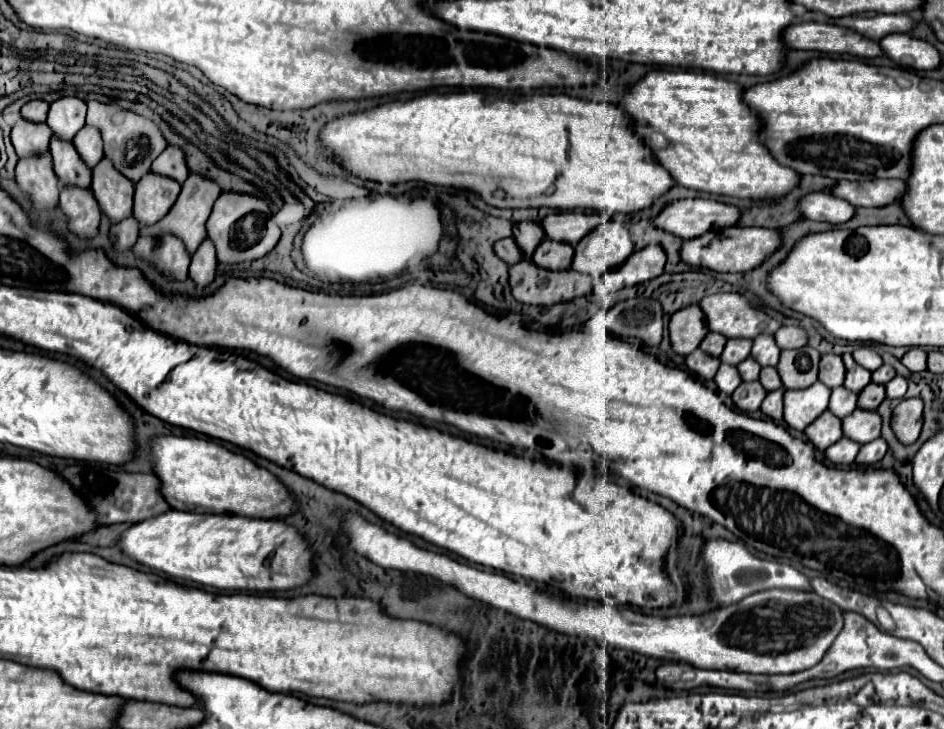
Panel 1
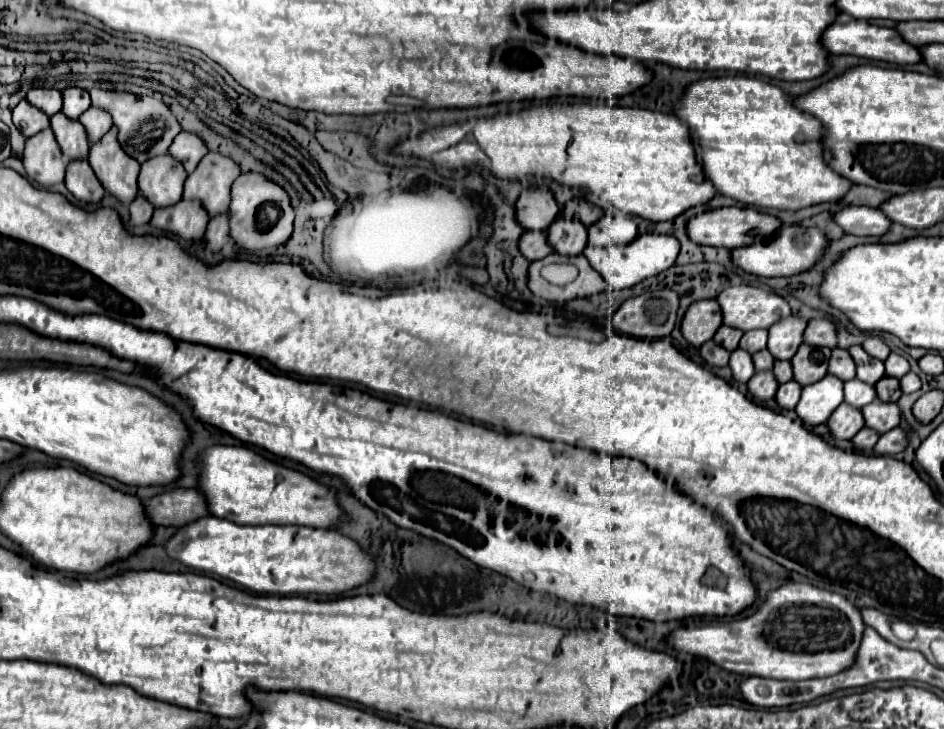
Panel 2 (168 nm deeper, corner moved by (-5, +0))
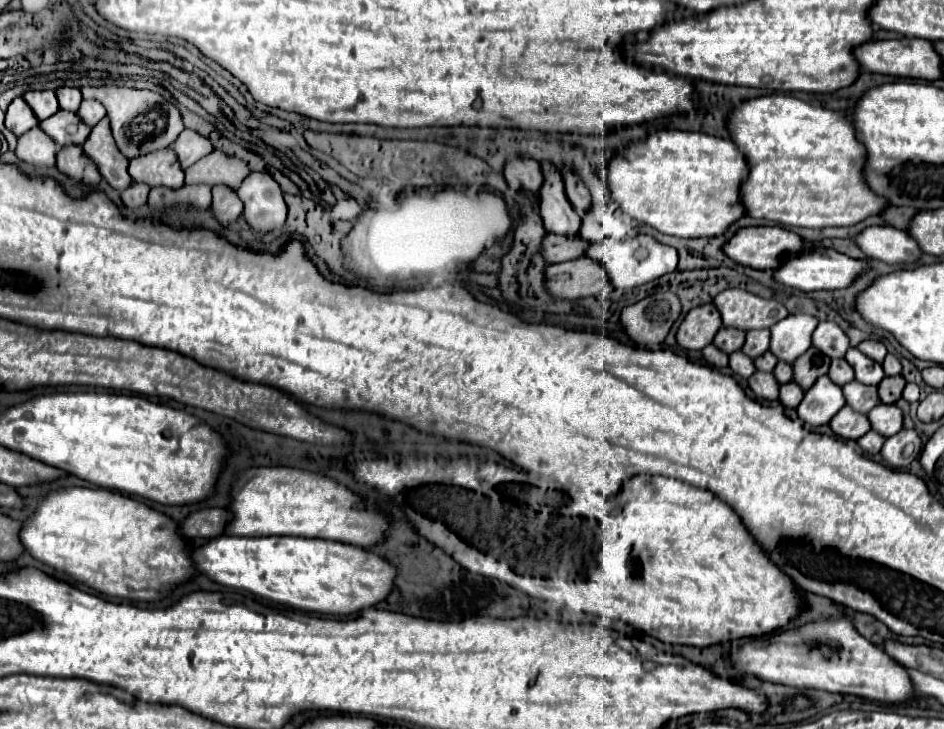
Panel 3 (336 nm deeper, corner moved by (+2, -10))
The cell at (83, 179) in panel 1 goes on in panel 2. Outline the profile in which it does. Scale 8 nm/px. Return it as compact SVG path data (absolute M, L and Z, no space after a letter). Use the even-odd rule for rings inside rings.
M56 114L50 118L50 128L62 152L70 160L88 160L90 144L88 144L84 126L80 126L80 122L72 122L64 114Z

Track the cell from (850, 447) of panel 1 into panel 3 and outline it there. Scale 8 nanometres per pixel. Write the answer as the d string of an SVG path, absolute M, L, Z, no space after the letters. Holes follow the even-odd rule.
M869 430L865 436L861 436L857 442L859 442L859 446L865 450L865 452L869 452L869 454L879 454L881 452L881 448L883 448L883 444L885 444L885 440L887 438L883 438L881 434L877 434L875 430Z

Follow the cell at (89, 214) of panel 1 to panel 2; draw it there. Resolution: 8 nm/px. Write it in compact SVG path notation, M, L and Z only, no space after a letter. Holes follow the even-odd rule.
M70 162L68 164L66 188L80 202L100 202L104 196L104 188L96 180L88 162Z

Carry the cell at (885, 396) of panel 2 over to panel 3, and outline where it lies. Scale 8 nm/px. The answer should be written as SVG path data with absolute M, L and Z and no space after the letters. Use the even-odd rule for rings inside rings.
M901 374L897 376L887 376L879 384L879 396L883 404L895 404L901 398L901 392L905 388L905 378Z

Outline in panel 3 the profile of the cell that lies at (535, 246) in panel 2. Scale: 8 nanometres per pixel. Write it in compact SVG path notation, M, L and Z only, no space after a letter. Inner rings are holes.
M549 234L543 242L543 254L549 264L555 262L565 262L565 260L575 260L585 256L589 242L585 242L579 234L575 236L559 236L559 234Z

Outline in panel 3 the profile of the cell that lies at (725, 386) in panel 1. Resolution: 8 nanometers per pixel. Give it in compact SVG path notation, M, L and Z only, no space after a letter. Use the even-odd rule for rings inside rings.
M737 350L737 352L733 352L733 354L729 356L729 366L731 366L731 370L733 370L737 376L741 376L741 378L749 378L749 376L755 372L753 360L751 360L747 354L743 354L741 350Z

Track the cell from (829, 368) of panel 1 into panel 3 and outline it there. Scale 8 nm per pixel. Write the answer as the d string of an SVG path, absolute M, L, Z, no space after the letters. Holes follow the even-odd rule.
M833 360L831 362L831 368L829 368L829 378L833 380L833 382L837 382L839 386L843 386L845 382L849 382L849 380L853 380L855 378L855 374L853 374L853 368L847 364L847 360Z

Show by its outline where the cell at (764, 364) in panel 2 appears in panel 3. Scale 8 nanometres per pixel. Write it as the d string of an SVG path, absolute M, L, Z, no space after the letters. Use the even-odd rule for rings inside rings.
M771 352L761 354L761 358L755 358L755 366L757 366L757 370L763 370L763 372L773 372L773 368L775 368L777 362L779 362L777 356L771 354Z

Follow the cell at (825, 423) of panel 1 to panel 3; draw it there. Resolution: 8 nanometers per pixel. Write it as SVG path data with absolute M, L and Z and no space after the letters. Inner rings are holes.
M845 406L841 412L835 414L835 418L829 422L829 426L833 428L833 432L841 438L847 440L857 440L863 434L867 434L867 430L871 428L871 422L867 418L867 414L855 412L851 406Z

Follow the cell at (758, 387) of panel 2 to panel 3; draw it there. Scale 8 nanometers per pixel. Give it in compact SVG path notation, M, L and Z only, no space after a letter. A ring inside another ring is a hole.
M755 372L749 378L749 388L759 398L765 398L765 400L777 400L779 398L779 382L771 372Z

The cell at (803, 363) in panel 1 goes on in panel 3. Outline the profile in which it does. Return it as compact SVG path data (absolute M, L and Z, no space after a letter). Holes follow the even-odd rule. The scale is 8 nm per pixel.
M811 346L801 358L797 358L793 362L793 380L803 388L803 390L809 390L815 380L823 374L827 374L829 370L829 362L831 358L825 356L823 352L819 352L815 346Z

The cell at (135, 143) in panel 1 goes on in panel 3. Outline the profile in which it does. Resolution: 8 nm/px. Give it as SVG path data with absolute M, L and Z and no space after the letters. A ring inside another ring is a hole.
M83 86L81 92L83 92L83 98L95 98L105 106L107 116L111 120L115 142L129 160L133 160L135 156L171 146L185 128L179 110L157 92L125 88L125 86Z

